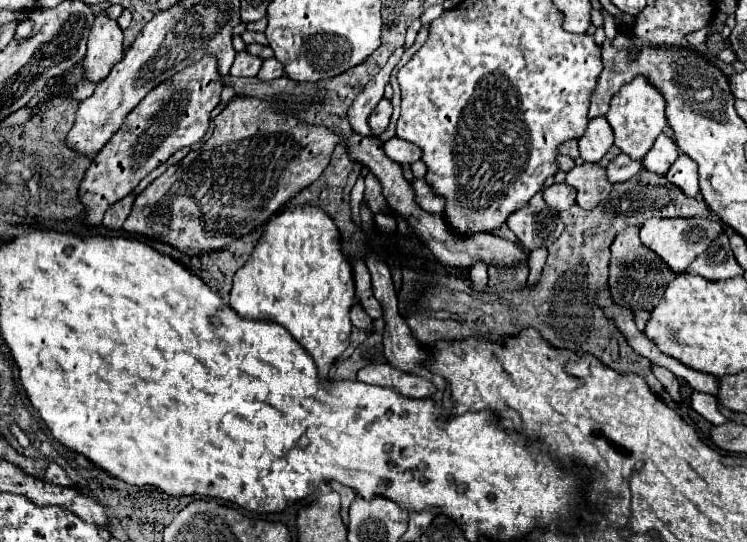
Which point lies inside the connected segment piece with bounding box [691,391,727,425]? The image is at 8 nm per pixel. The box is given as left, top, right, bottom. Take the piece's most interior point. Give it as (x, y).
(706, 405)

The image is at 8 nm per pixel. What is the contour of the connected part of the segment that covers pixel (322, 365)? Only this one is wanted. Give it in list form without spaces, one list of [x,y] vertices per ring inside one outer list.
[[[291,205],[279,215],[271,217],[265,231],[253,249],[247,263],[235,273],[231,289],[231,307],[247,319],[269,319],[275,321],[299,341],[319,367],[319,377],[327,379],[333,361],[349,347],[351,321],[349,309],[355,303],[355,281],[353,269],[339,245],[339,231],[333,219],[319,207],[311,205]]]

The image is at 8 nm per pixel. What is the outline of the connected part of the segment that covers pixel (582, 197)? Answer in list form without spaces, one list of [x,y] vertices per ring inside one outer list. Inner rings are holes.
[[[583,163],[573,167],[567,173],[565,183],[577,189],[577,205],[587,211],[603,203],[613,191],[613,185],[607,183],[605,167],[601,167],[599,163]]]

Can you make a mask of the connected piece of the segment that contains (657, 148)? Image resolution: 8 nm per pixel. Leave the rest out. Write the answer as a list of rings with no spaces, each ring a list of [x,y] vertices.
[[[661,133],[655,139],[649,153],[643,157],[643,167],[651,173],[665,175],[677,157],[679,157],[679,151],[677,151],[675,141],[667,133]]]

